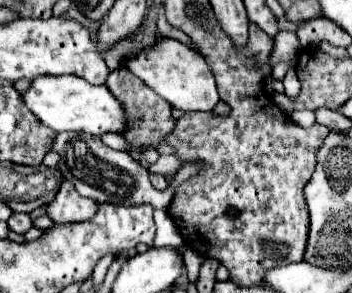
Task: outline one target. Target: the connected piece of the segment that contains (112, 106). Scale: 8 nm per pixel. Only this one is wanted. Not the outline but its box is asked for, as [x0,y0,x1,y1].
[25,75,129,137]

